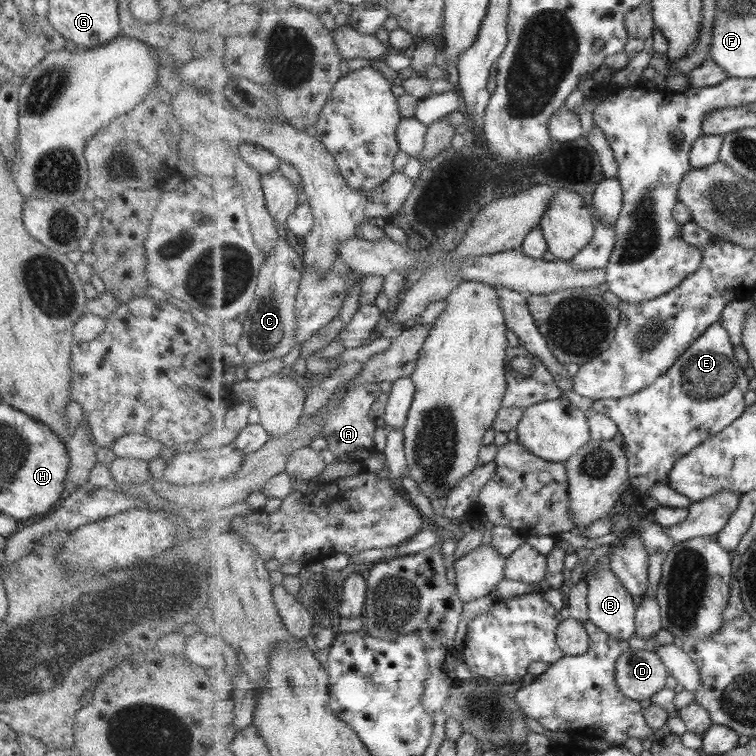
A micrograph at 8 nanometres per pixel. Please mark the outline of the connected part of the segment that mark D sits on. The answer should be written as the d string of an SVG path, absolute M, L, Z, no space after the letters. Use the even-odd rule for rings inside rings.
M627 649L617 660L616 679L620 691L630 699L651 699L665 689L668 666L655 651Z

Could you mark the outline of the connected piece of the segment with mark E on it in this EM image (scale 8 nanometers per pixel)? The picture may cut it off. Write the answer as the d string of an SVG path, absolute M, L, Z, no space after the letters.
M721 321L712 324L701 338L697 339L657 381L634 395L620 399L601 399L594 401L592 407L598 413L609 416L620 431L620 440L625 446L630 463L629 478L640 498L648 496L648 491L656 484L669 484L669 474L676 463L697 446L709 441L709 438L720 434L731 427L748 407L745 394L749 392L749 378L745 370L740 369L735 358L735 345L732 337Z

